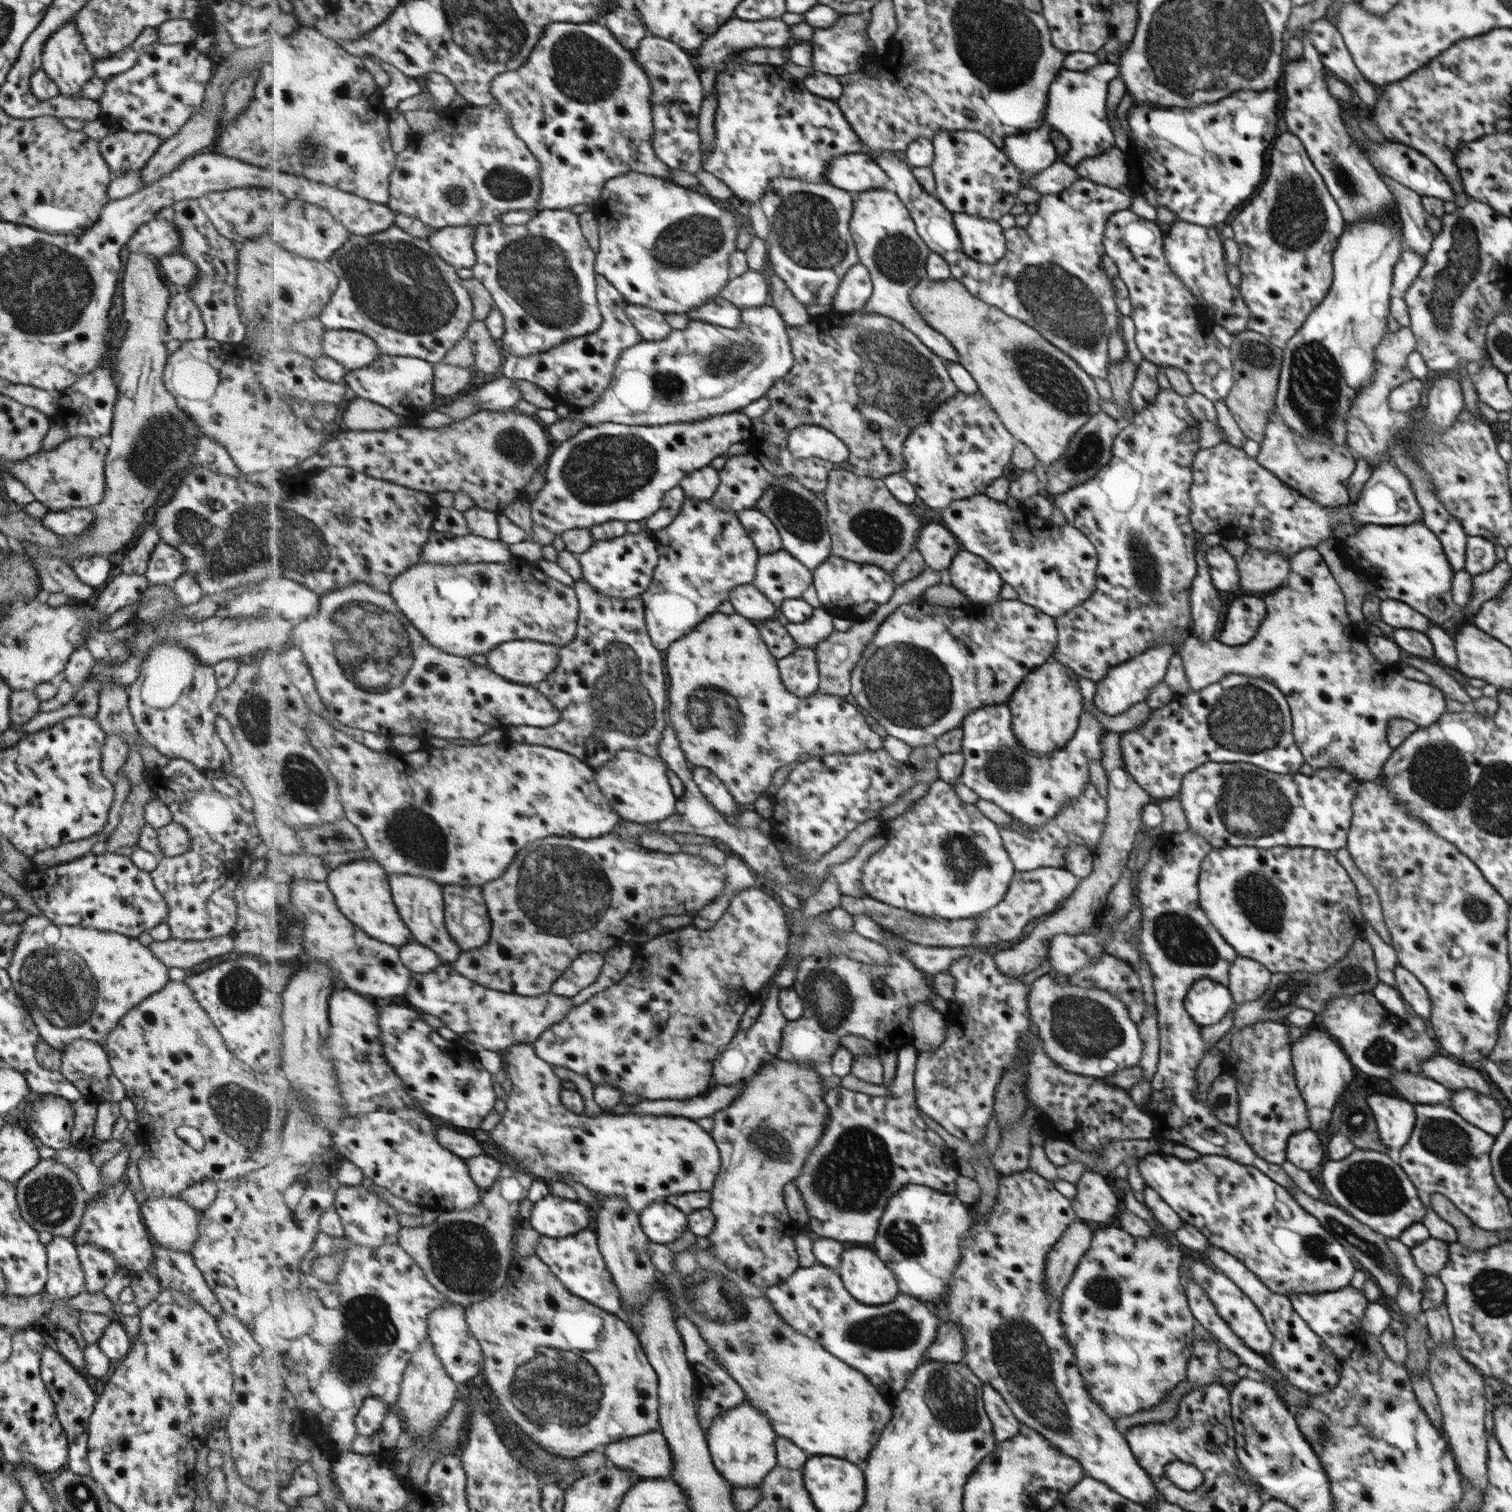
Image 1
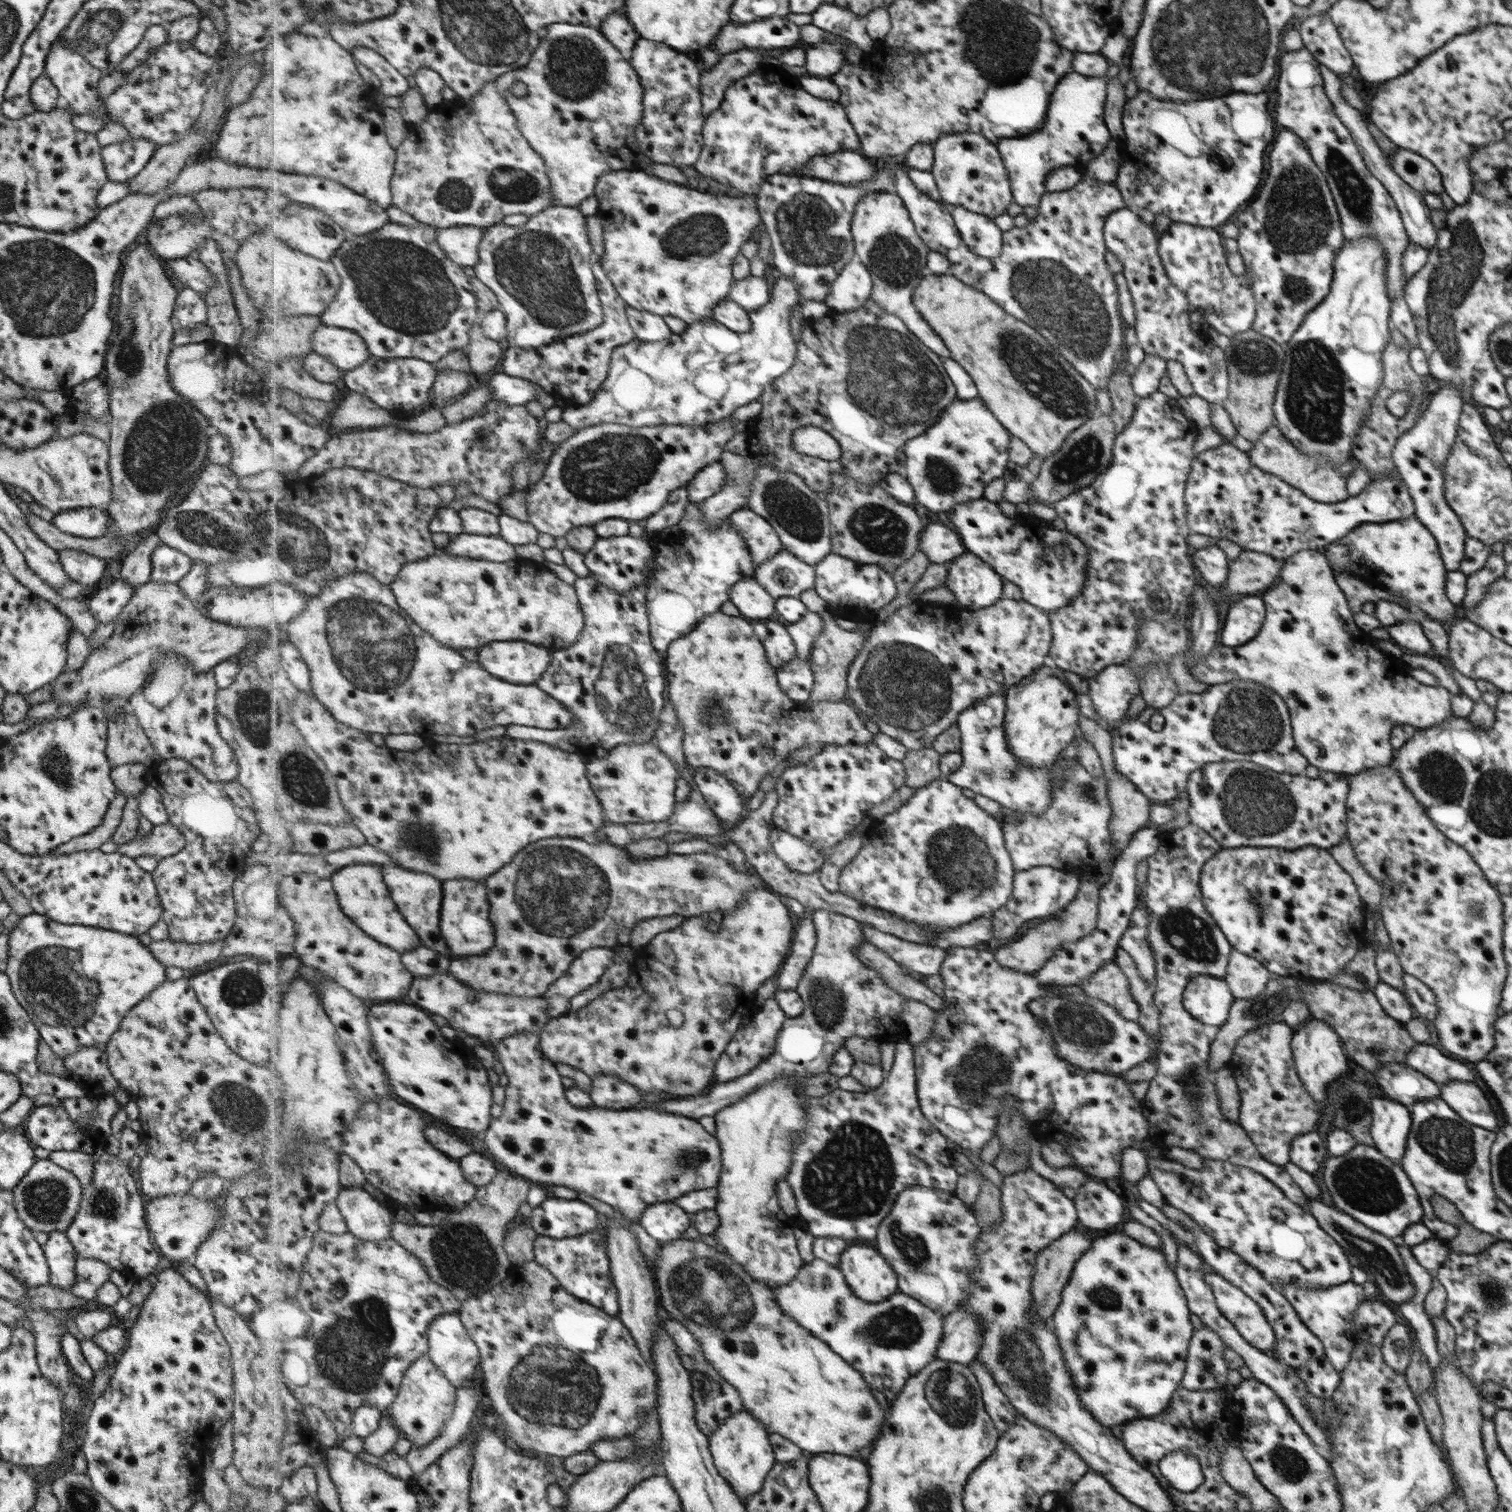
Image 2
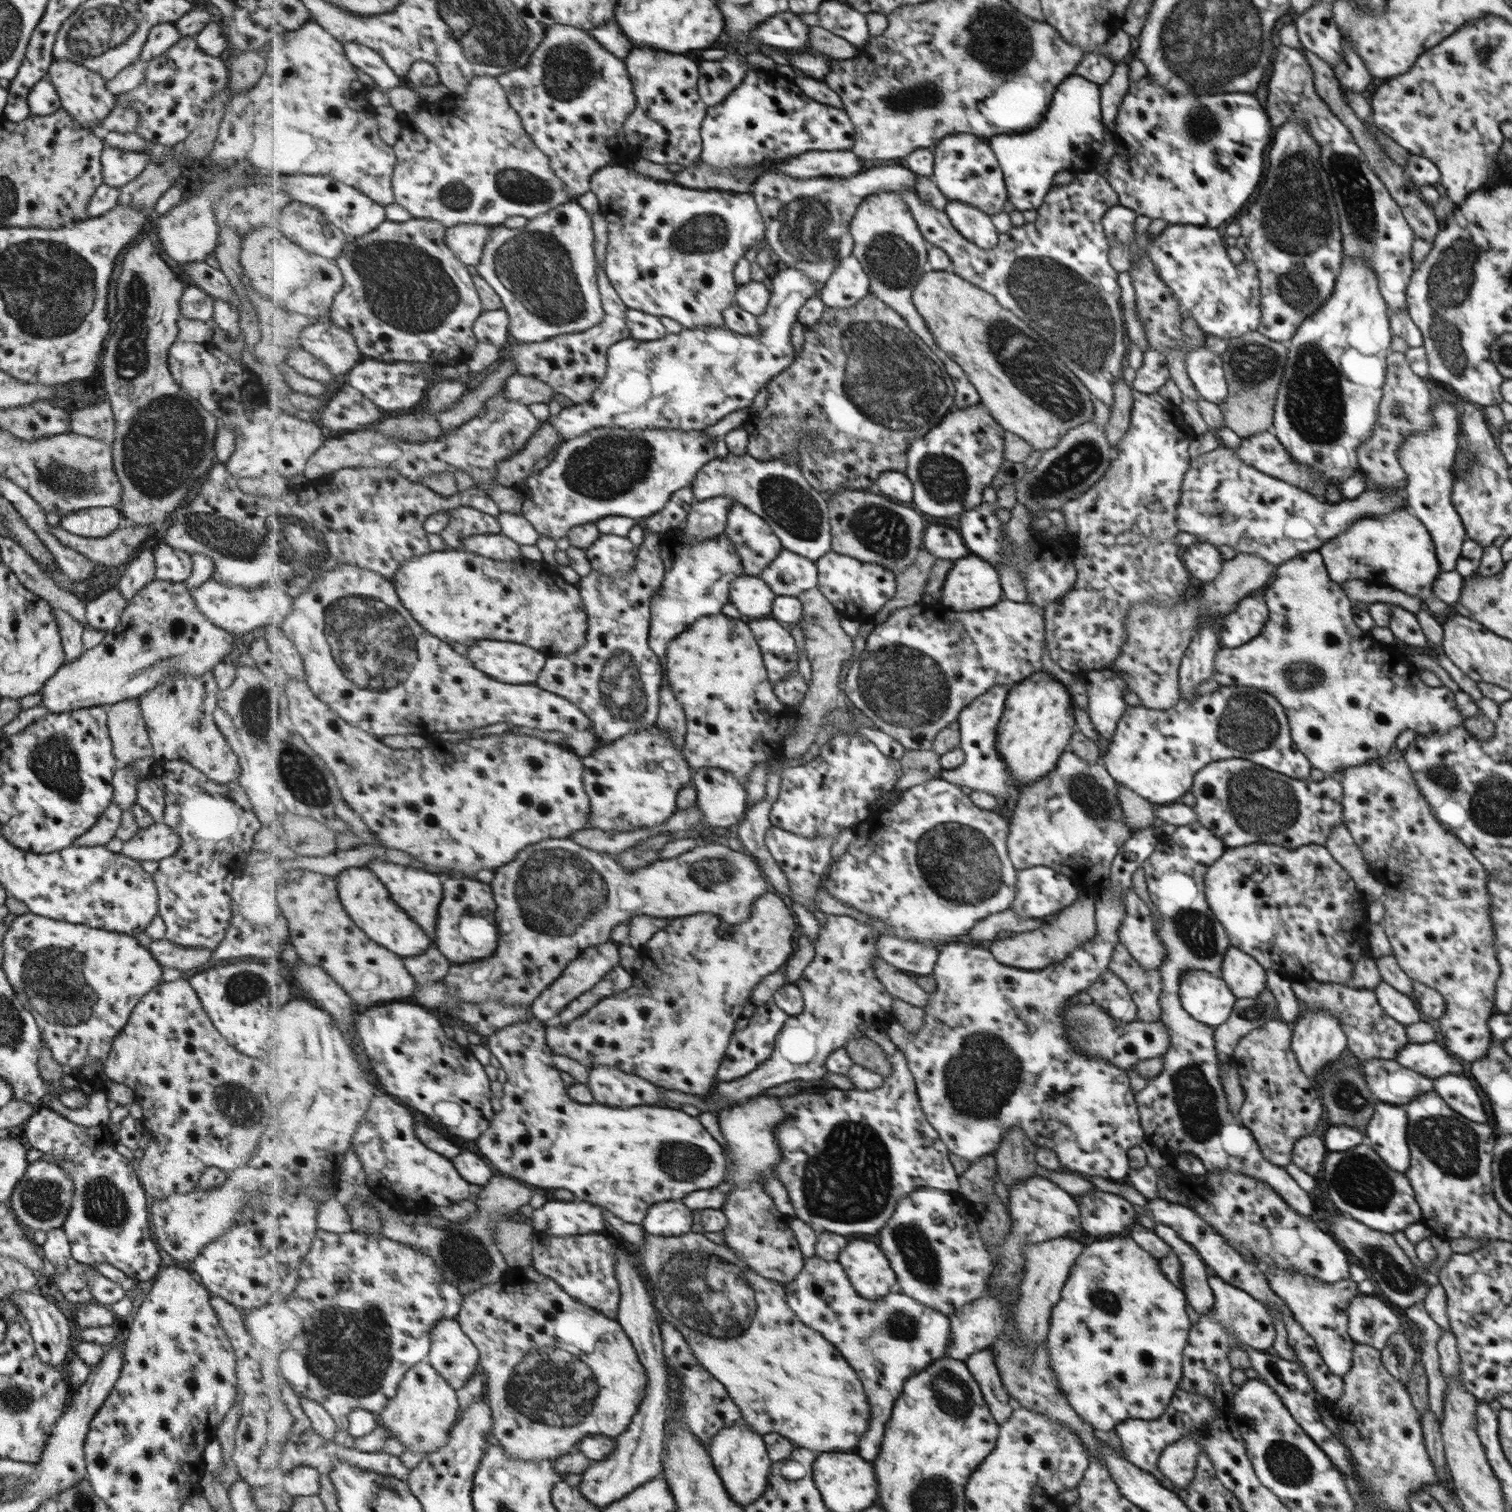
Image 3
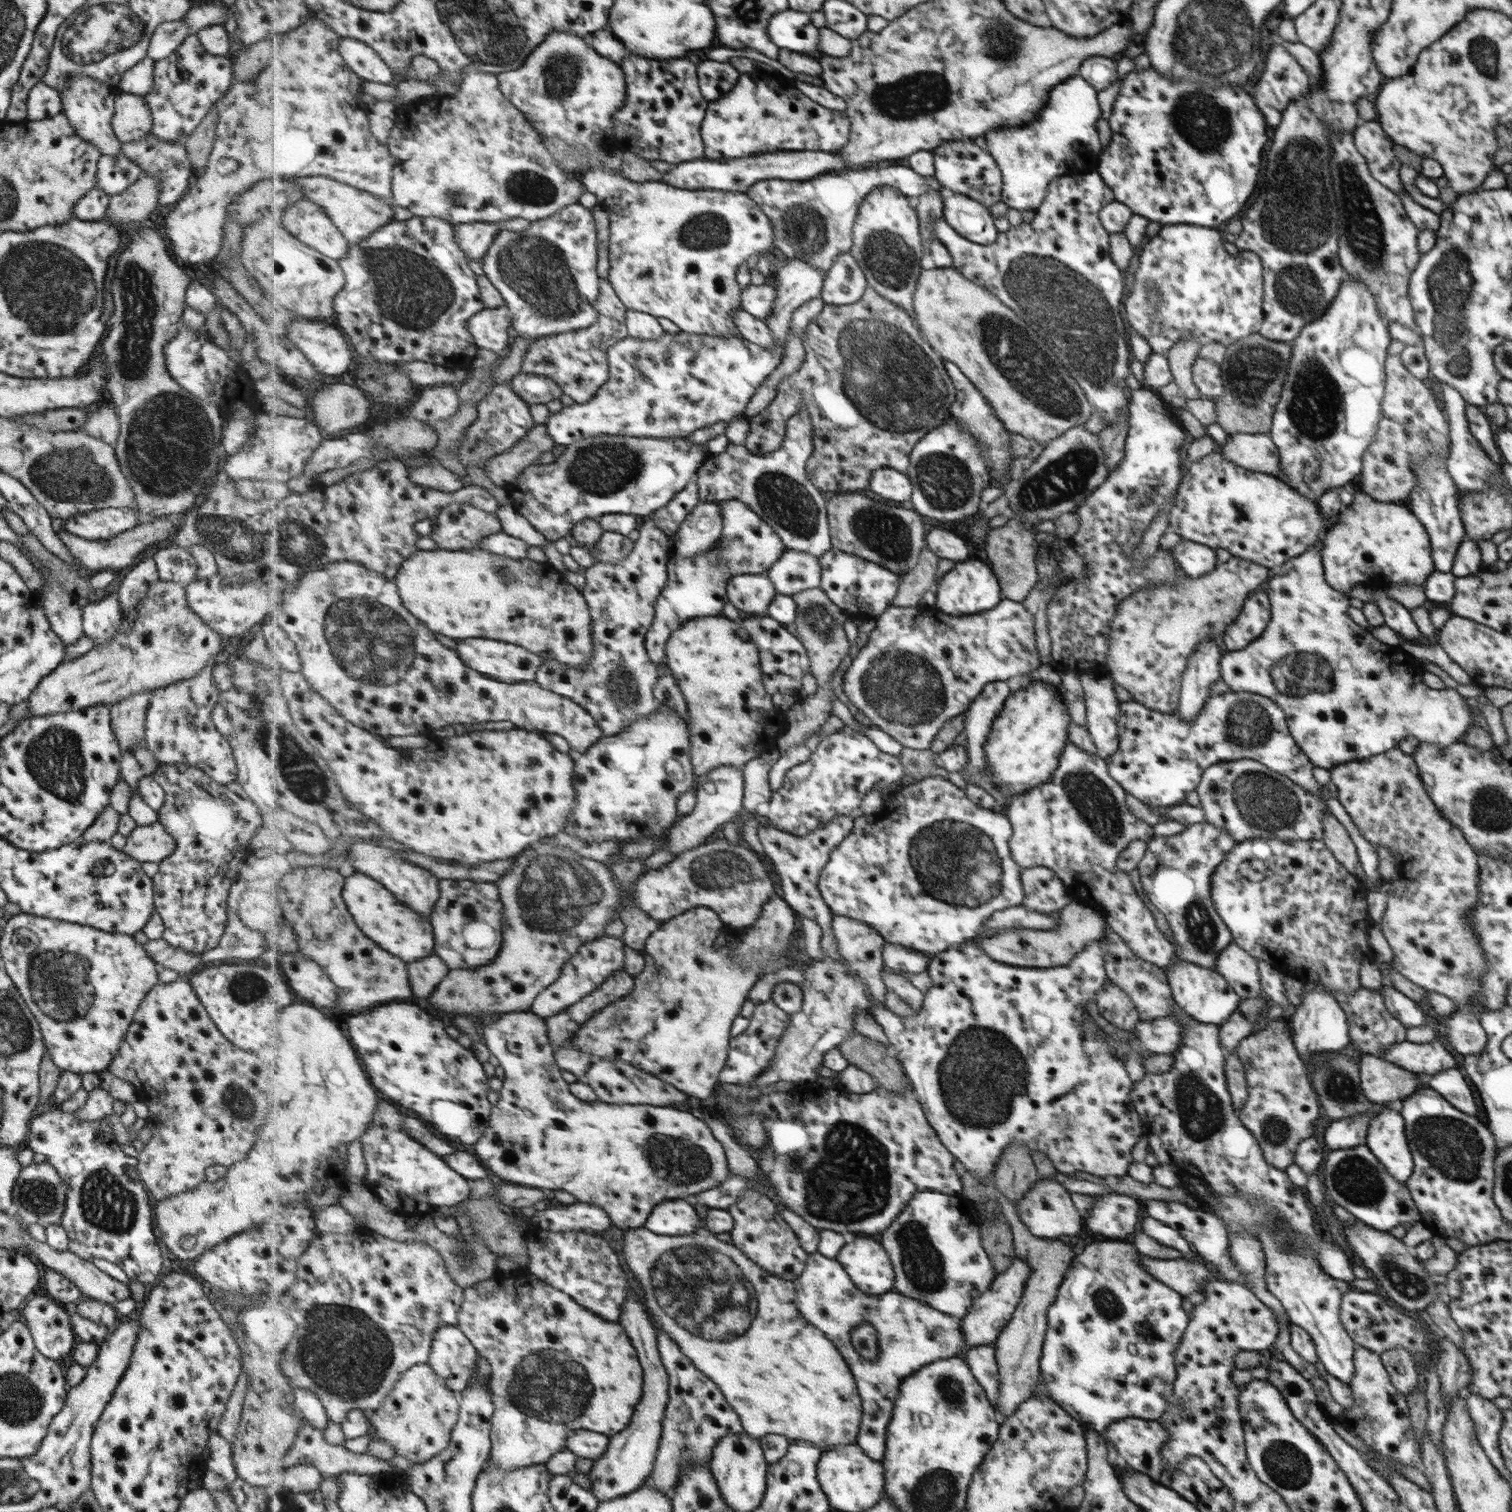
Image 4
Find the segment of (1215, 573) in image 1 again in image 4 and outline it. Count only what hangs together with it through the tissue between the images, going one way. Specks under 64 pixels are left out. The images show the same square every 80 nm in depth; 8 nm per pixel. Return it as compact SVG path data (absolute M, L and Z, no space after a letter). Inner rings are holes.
M1183 540L1168 550L1184 575L1199 578L1216 567L1215 552L1203 544Z

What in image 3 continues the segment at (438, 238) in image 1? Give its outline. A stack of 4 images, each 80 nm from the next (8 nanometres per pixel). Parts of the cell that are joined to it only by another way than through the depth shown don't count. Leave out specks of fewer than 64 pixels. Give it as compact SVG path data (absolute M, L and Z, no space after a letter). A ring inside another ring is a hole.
M458 224L446 228L444 242L461 262L475 267L481 262L493 226L483 224Z

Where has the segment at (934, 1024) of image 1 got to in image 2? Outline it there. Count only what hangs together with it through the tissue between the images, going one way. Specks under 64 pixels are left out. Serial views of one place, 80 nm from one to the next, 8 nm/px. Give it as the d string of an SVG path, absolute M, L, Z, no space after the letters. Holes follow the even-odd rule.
M907 1000L903 1007L903 1022L907 1028L907 1040L912 1045L927 1042L933 1037L933 1010L917 1000Z

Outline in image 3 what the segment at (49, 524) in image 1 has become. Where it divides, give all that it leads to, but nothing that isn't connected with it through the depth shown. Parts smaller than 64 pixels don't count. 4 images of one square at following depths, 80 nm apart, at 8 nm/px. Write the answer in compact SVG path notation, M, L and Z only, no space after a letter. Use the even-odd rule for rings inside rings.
M91 507L61 516L58 527L83 538L103 538L127 525L116 507Z

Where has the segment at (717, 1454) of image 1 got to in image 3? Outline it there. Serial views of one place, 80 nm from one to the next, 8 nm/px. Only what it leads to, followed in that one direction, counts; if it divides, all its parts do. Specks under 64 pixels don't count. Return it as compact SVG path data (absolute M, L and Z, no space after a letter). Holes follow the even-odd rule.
M741 1418L730 1427L719 1431L712 1438L710 1446L713 1464L716 1466L717 1474L721 1476L727 1492L733 1500L744 1509L768 1490L769 1476L772 1473L772 1457L761 1433L758 1433L745 1419Z

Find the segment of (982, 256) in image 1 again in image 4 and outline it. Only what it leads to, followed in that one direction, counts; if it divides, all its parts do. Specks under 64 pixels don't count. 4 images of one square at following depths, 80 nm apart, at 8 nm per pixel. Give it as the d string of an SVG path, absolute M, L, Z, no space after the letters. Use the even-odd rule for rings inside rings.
M961 194L943 199L942 217L962 237L975 244L988 245L995 242L995 226L989 212L979 201Z

